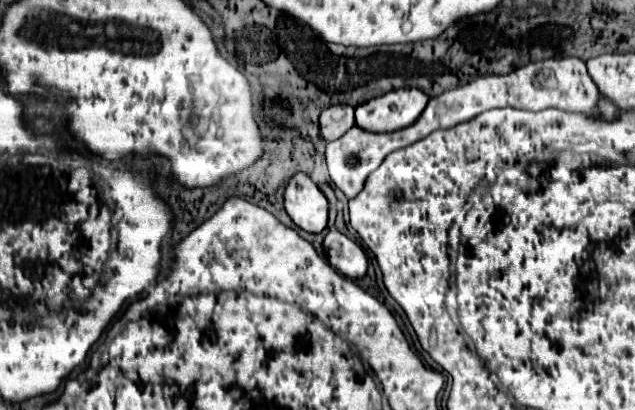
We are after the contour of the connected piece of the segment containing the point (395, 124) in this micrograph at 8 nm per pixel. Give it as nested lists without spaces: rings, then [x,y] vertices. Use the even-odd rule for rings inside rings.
[[[414,87],[390,91],[356,107],[356,125],[366,131],[396,131],[412,125],[428,103],[428,95]]]

